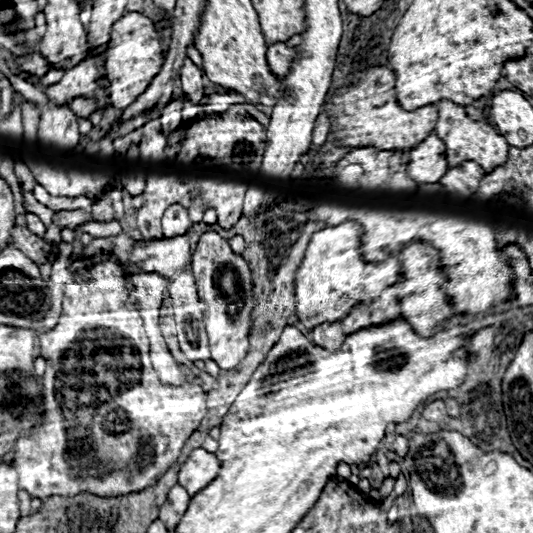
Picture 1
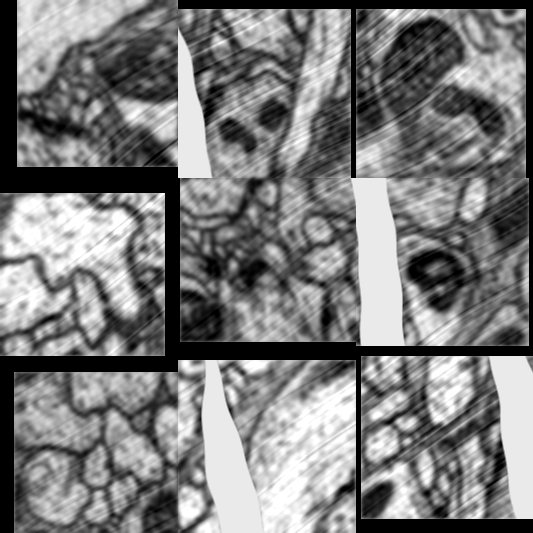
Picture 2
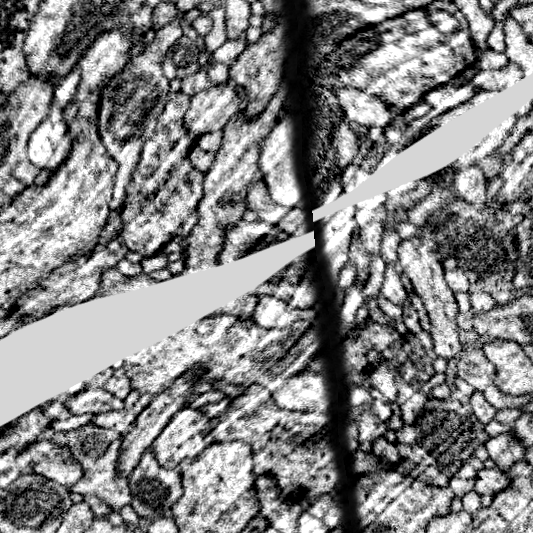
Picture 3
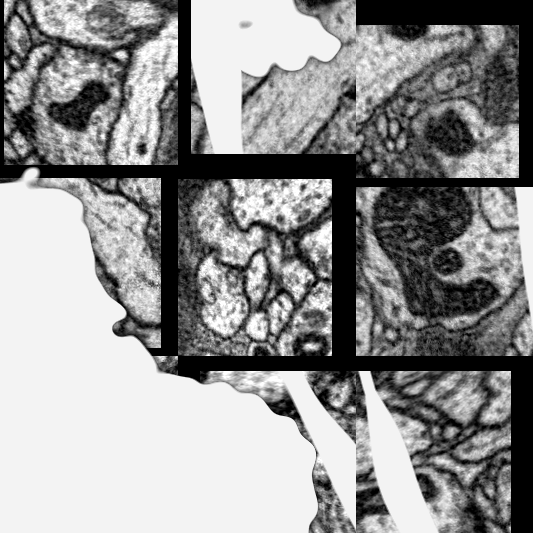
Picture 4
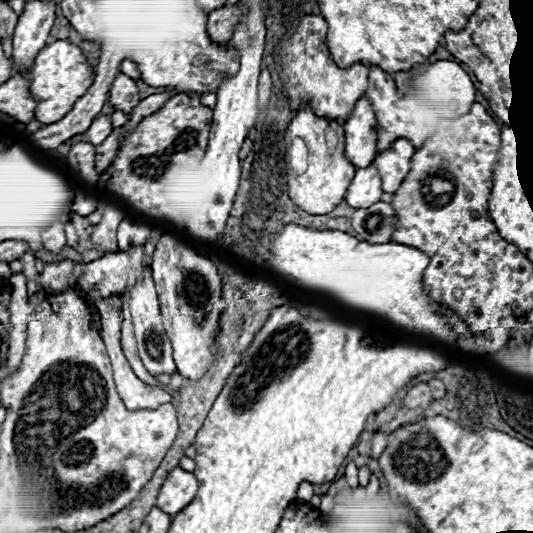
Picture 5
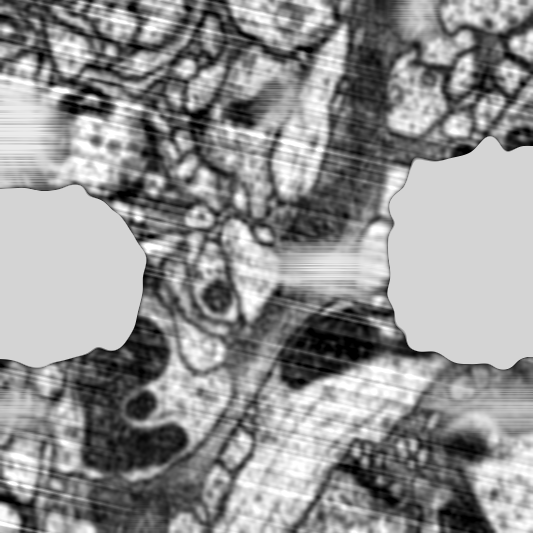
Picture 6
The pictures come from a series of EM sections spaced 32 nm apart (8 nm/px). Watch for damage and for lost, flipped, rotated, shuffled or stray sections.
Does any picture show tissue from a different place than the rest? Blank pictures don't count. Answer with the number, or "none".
3

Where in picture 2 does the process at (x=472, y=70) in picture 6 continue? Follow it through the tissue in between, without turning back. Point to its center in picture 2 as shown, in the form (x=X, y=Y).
(x=97, y=466)

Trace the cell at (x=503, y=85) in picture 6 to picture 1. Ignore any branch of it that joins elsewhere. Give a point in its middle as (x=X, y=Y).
(x=466, y=139)

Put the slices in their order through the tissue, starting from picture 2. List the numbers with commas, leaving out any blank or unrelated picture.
2, 1, 5, 4, 6

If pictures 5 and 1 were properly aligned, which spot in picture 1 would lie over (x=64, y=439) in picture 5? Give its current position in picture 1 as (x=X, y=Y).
(x=102, y=404)

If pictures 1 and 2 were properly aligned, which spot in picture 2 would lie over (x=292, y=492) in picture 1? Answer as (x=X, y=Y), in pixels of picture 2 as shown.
(x=308, y=508)

